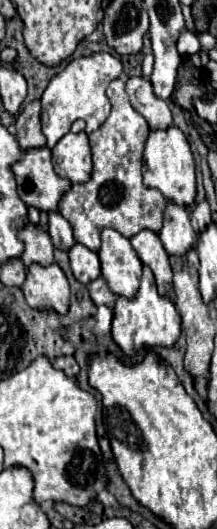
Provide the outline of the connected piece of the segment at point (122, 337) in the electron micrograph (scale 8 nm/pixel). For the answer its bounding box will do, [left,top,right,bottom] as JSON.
[112,266,180,354]

